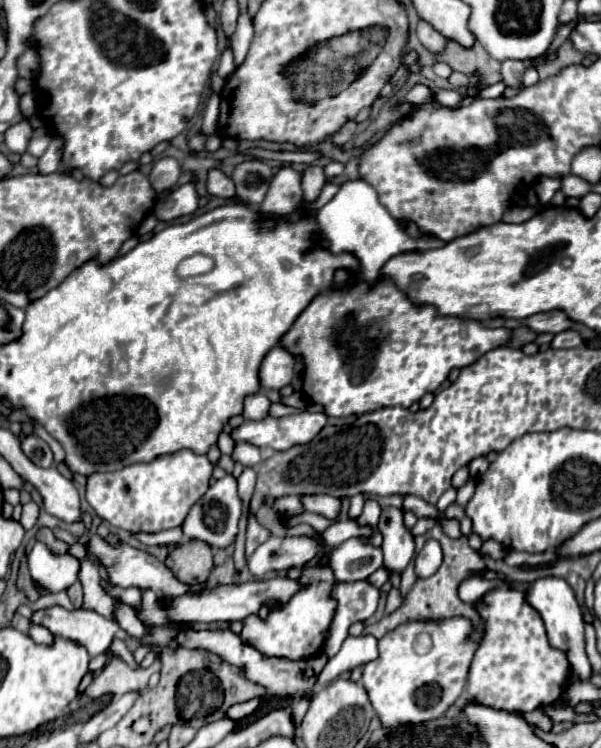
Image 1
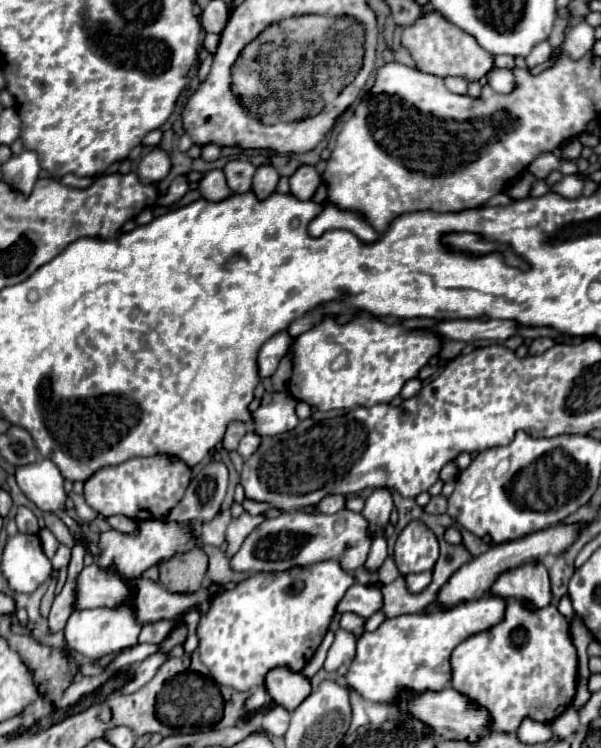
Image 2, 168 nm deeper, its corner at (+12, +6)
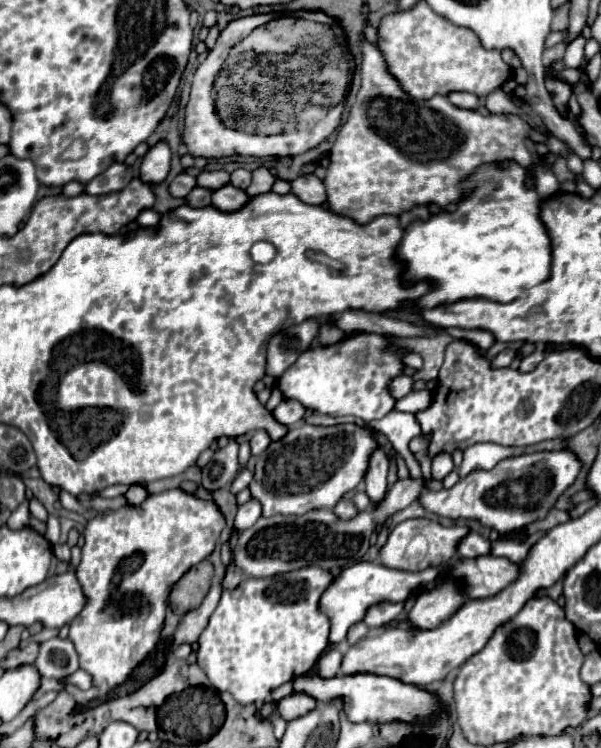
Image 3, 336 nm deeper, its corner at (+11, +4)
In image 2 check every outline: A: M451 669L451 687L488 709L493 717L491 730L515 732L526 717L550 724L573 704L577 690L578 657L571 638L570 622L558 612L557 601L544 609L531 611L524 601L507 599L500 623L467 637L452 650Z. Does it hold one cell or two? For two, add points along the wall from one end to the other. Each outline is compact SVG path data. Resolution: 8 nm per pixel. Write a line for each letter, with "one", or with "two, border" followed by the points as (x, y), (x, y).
A: one

